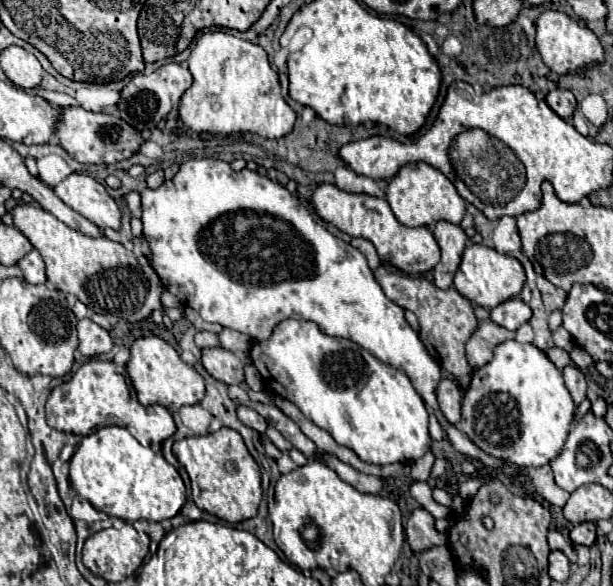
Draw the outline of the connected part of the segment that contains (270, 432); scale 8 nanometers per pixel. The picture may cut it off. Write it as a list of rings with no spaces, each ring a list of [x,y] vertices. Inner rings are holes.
[[[269,427],[265,435],[267,435],[267,437],[273,441],[273,445],[275,445],[275,447],[277,447],[281,453],[289,453],[289,451],[293,449],[293,445],[291,445],[291,443],[289,443],[289,441],[287,441],[287,439],[285,439],[285,437],[283,437],[283,435],[277,431],[277,429]]]

